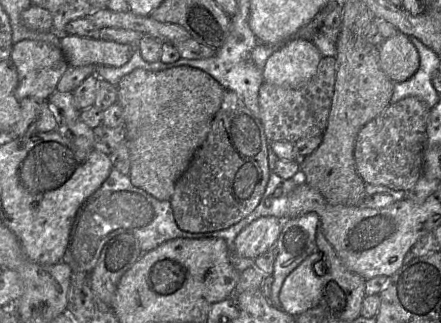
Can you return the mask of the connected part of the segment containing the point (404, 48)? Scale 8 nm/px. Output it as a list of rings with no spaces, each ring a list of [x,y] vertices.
[[[397,32],[378,46],[378,61],[382,71],[393,81],[410,79],[420,66],[419,53],[408,35]]]

